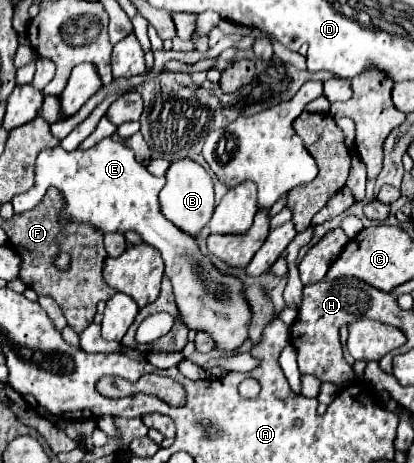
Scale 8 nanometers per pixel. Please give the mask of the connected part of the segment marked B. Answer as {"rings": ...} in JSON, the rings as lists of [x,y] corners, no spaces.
{"rings":[[[180,159],[174,161],[166,173],[166,185],[160,191],[160,209],[162,215],[176,225],[180,231],[198,237],[198,233],[204,229],[204,225],[210,221],[214,213],[214,189],[212,189],[212,179],[208,177],[206,169],[198,165],[192,159]]]}

